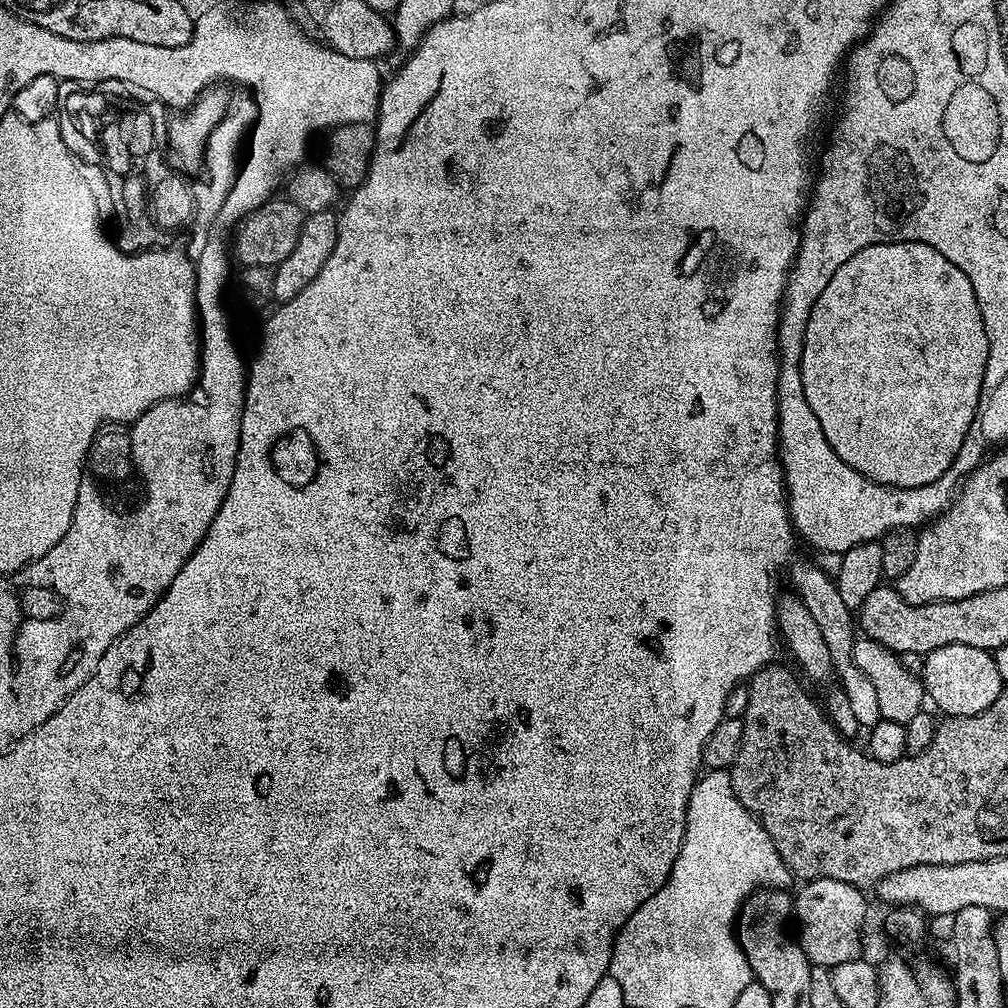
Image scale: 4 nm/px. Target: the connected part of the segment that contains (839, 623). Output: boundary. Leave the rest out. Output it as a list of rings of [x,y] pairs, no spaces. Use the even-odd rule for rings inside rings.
[[[815,563],[812,564],[793,566],[792,580],[796,583],[797,588],[795,591],[810,610],[810,614],[814,614],[814,622],[818,622],[818,626],[822,626],[822,634],[830,646],[832,664],[835,675],[838,677],[839,687],[844,689],[846,698],[850,698],[850,706],[858,717],[858,722],[862,726],[874,725],[881,720],[878,710],[878,693],[875,692],[870,678],[866,678],[866,674],[862,674],[862,670],[858,670],[852,657],[854,642],[858,639],[858,624],[854,619],[854,612],[846,606],[845,602],[842,602],[835,579],[823,568]]]

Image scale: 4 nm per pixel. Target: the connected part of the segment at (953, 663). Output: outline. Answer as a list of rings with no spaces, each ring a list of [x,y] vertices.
[[[961,644],[942,646],[938,650],[927,653],[923,657],[922,683],[927,699],[931,703],[933,700],[941,708],[941,713],[944,716],[969,716],[970,714],[978,714],[982,710],[986,710],[986,706],[990,706],[990,702],[994,702],[994,698],[998,698],[1002,691],[998,666],[994,666],[993,653],[986,648],[962,646]]]

